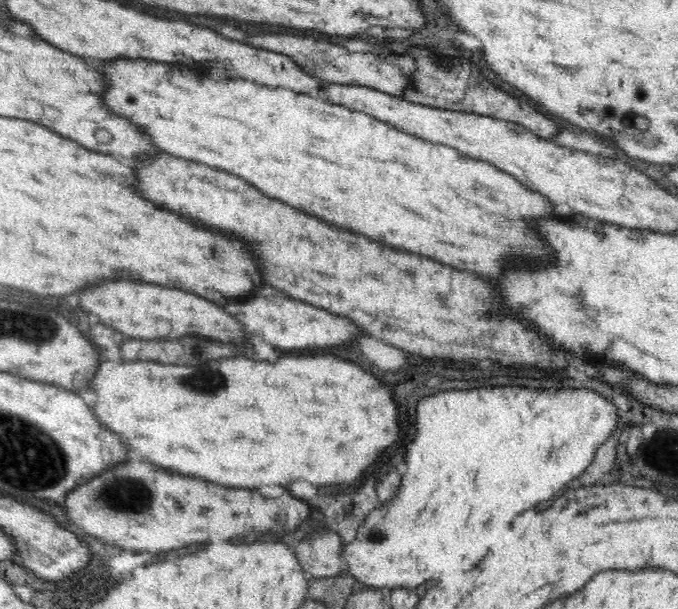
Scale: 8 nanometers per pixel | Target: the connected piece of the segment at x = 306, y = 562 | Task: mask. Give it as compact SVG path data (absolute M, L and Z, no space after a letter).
M320 529L298 542L295 554L308 577L327 579L344 572L344 562L340 557L343 544L336 531Z

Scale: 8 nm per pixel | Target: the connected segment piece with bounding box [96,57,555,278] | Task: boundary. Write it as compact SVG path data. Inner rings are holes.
M126 57L115 58L109 61L98 62L96 64L100 69L103 78L106 78L104 96L102 104L105 104L114 114L120 114L124 118L137 124L143 132L150 136L154 146L160 151L180 157L189 161L202 164L208 164L212 168L218 168L230 174L236 174L262 190L270 198L278 198L298 210L304 210L312 216L318 216L334 226L348 228L358 235L364 234L365 237L373 241L390 245L396 249L407 251L422 256L430 256L442 264L460 268L460 270L476 270L482 272L488 278L498 278L500 270L504 268L506 258L518 258L526 260L532 258L532 264L538 262L548 262L548 248L544 248L544 242L532 234L530 226L526 224L532 218L542 218L542 216L552 216L553 204L543 194L534 192L526 188L517 178L510 176L507 172L492 166L488 162L470 158L468 155L458 152L449 146L425 141L423 138L406 134L403 130L382 122L369 114L364 114L348 107L337 105L326 101L322 96L312 96L306 93L296 93L290 89L272 88L260 86L248 80L212 80L204 74L196 74L188 68L180 68L176 64L166 64L166 62L154 62L154 60L136 60Z

